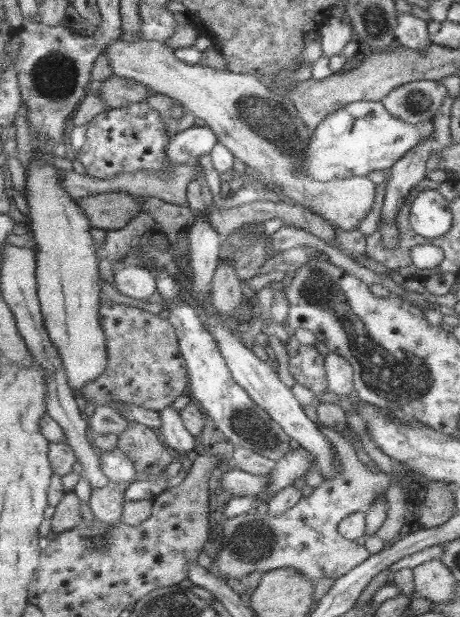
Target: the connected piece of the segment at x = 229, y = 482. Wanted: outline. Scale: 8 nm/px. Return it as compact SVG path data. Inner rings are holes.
M234 467L221 475L218 483L225 492L232 496L254 496L269 485L269 475L255 475Z

